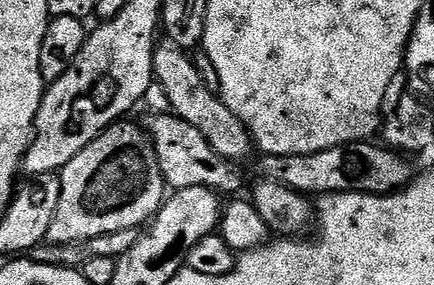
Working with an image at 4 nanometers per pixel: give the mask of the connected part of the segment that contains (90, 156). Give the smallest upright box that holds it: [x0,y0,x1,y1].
[47,122,166,244]

